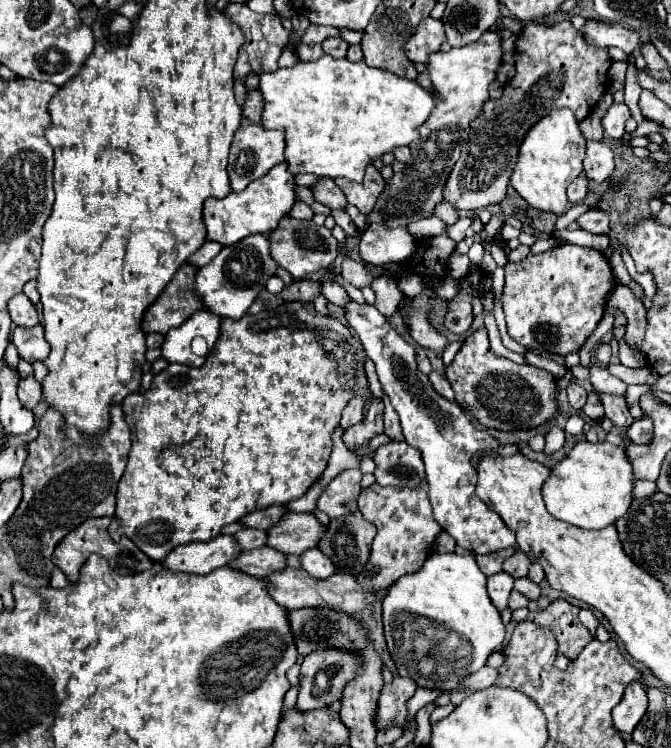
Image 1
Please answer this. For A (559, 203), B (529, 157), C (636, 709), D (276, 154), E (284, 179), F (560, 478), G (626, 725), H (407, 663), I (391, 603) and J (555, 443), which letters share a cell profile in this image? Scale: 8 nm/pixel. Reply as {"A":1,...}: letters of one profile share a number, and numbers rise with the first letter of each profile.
{"A":1,"B":1,"C":2,"D":3,"E":4,"F":5,"G":2,"H":6,"I":6,"J":7}

